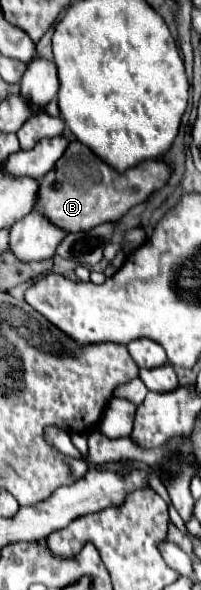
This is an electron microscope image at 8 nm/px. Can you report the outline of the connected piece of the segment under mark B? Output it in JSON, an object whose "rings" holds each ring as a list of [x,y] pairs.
{"rings":[[[73,141],[69,143],[63,157],[55,163],[55,169],[51,169],[51,173],[39,181],[39,193],[33,211],[43,213],[47,221],[59,225],[67,233],[87,231],[101,223],[121,219],[131,207],[143,203],[155,189],[161,189],[167,177],[169,167],[163,161],[143,161],[125,173],[117,173],[91,149],[79,141]]]}

